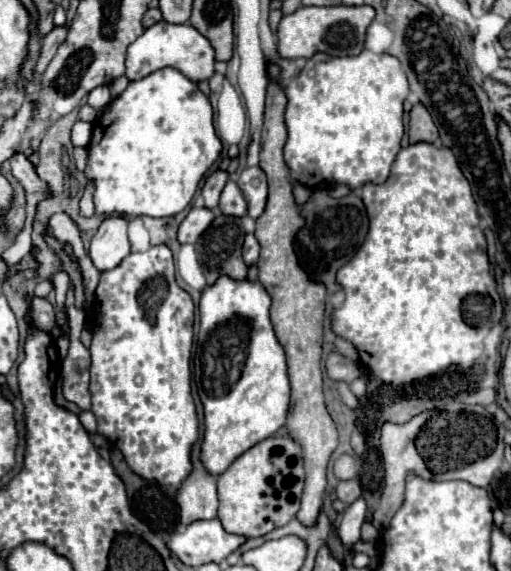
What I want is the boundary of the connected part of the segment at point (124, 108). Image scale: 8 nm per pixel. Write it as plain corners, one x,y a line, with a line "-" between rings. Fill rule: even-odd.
166,67
150,73
140,81
130,81
128,87
114,97
108,107
96,117
92,139
88,145
88,161
84,175
94,183
94,207
98,215
118,217
172,217
188,207
200,179
220,157
222,143
214,131
214,113
208,97
196,83
180,71

